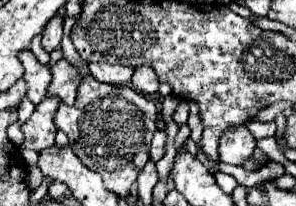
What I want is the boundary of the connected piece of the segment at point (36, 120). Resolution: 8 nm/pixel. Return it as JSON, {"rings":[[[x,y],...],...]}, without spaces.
{"rings":[[[45,98],[41,106],[35,108],[33,116],[21,126],[25,134],[25,148],[33,148],[41,152],[55,144],[57,128],[53,124],[53,114],[57,112],[57,106],[59,106],[59,98]]]}

